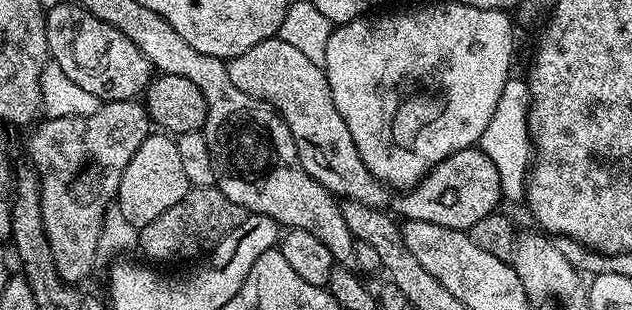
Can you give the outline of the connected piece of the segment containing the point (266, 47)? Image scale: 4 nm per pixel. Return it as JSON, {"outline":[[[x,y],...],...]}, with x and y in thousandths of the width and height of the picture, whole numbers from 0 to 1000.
{"outline":[[[441,116],[403,139],[397,165],[361,187],[359,242],[378,294],[391,294],[403,319],[416,319],[445,368],[467,448],[473,513],[486,565],[492,565],[521,623],[535,642],[566,648],[589,674],[603,674],[616,648],[617,613],[597,571],[581,552],[581,526],[568,513],[568,474],[549,423],[536,345],[530,345],[527,297],[513,219],[448,139]]]}

